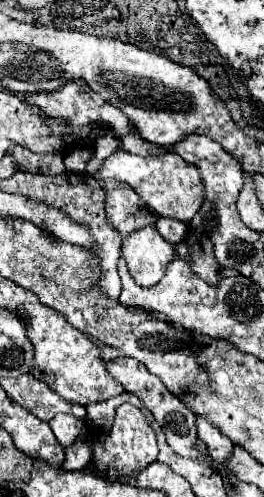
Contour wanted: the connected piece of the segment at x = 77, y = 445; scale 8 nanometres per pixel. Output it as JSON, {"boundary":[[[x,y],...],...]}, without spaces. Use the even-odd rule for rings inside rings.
{"boundary":[[[82,434],[72,446],[66,448],[66,456],[64,462],[60,464],[60,470],[84,470],[84,466],[88,464],[88,458],[92,458],[92,444],[88,440],[84,440],[86,436]]]}

